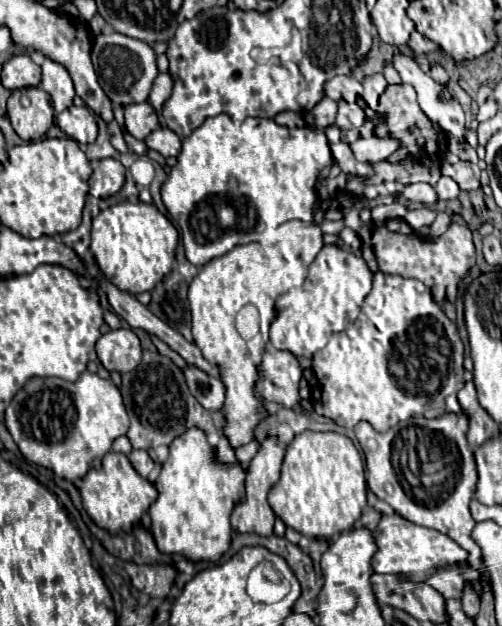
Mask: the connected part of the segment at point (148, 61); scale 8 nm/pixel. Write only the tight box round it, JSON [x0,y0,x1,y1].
[92,30,158,106]

